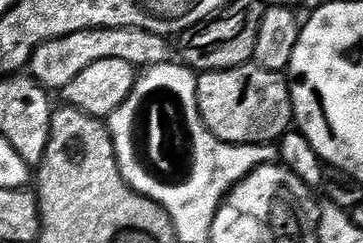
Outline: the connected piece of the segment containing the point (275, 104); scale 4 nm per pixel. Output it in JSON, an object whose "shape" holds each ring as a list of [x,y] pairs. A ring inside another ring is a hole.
{"shape":[[[256,64],[231,68],[230,70],[206,70],[197,80],[197,103],[203,116],[203,125],[219,140],[234,142],[236,146],[273,144],[294,125],[293,101],[289,80],[284,73],[268,70]]]}

